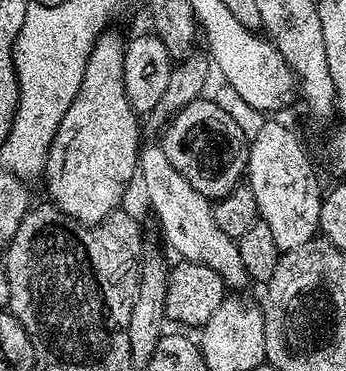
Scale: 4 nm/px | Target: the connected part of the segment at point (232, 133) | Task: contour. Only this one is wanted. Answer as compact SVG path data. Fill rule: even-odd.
M199 98L184 106L170 117L161 136L160 146L168 154L168 162L188 178L192 190L200 190L207 200L217 202L243 183L249 158L247 136L213 98Z

